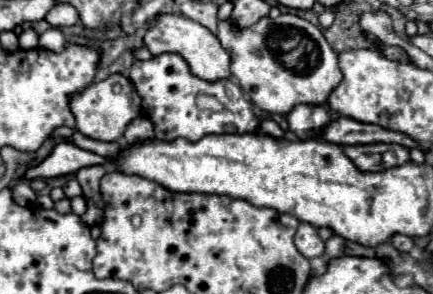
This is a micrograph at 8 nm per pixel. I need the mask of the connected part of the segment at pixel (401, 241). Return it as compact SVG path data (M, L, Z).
M393 235L393 237L391 237L391 243L393 243L393 247L395 247L397 251L401 251L401 253L407 253L407 251L413 249L413 239L407 237L407 235Z

